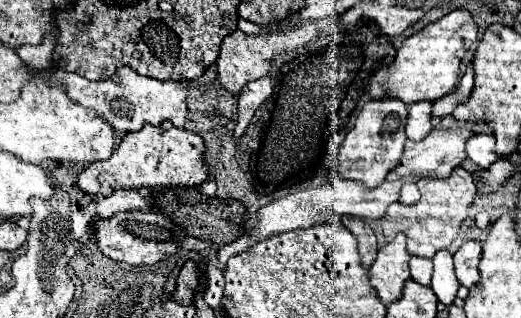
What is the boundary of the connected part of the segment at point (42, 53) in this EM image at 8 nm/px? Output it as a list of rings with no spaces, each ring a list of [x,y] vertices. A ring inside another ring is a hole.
[[[45,37],[41,45],[37,47],[19,47],[17,49],[17,55],[23,59],[25,65],[37,69],[37,71],[45,71],[51,67],[51,53],[53,53],[53,47],[55,47],[55,39]]]

